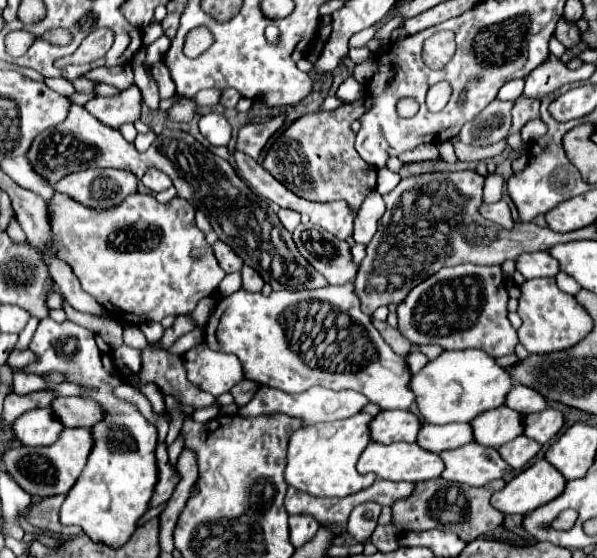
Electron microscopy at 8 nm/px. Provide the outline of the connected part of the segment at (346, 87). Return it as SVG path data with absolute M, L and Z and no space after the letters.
M349 71L347 79L341 83L341 87L339 87L339 91L337 91L337 97L339 97L341 101L345 101L345 103L353 103L353 101L357 101L363 93L365 93L365 91L363 91L363 85L357 83L355 77L353 77L353 73Z

